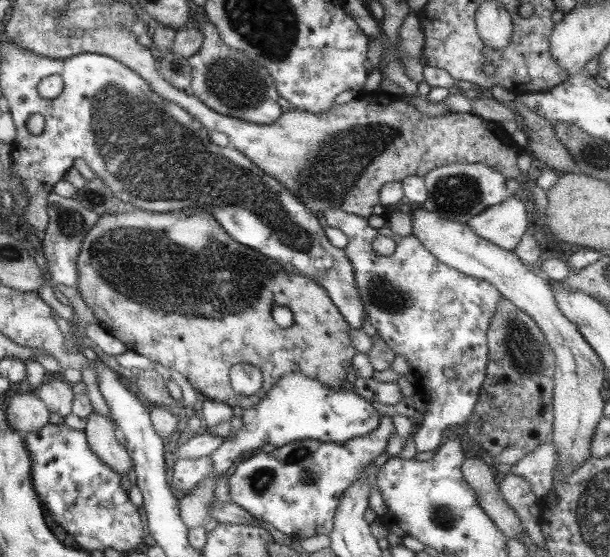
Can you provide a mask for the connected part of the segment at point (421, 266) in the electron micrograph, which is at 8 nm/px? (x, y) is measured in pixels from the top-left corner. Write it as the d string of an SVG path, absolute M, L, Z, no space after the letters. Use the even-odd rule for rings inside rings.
M333 208L324 213L324 218L328 227L338 229L347 236L348 246L345 248L345 255L352 265L358 287L357 293L360 293L362 305L366 309L365 319L374 326L382 341L394 350L395 355L402 355L408 361L415 393L426 403L420 429L414 436L417 452L436 451L444 439L444 430L450 425L465 424L474 413L478 395L486 379L489 350L487 332L498 302L503 296L489 281L467 276L438 262L434 255L420 244L420 240L412 235L402 237L385 226L372 229L367 219ZM380 235L392 238L396 242L397 247L393 255L381 257L373 251L372 241ZM444 369L454 369L456 378L448 380Z

